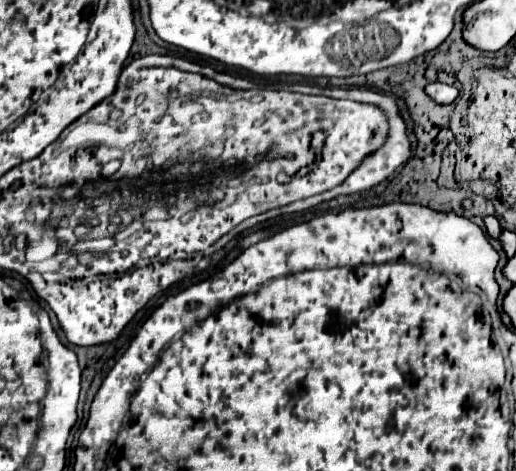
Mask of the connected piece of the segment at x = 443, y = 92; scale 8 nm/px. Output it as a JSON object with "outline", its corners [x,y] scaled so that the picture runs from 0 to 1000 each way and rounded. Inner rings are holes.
{"outline":[[[839,174],[839,178],[828,178],[828,183],[824,183],[824,200],[828,200],[839,217],[862,225],[862,221],[874,221],[874,217],[886,208],[890,191],[886,191],[882,183],[866,183],[866,178],[855,178],[855,174]]]}

